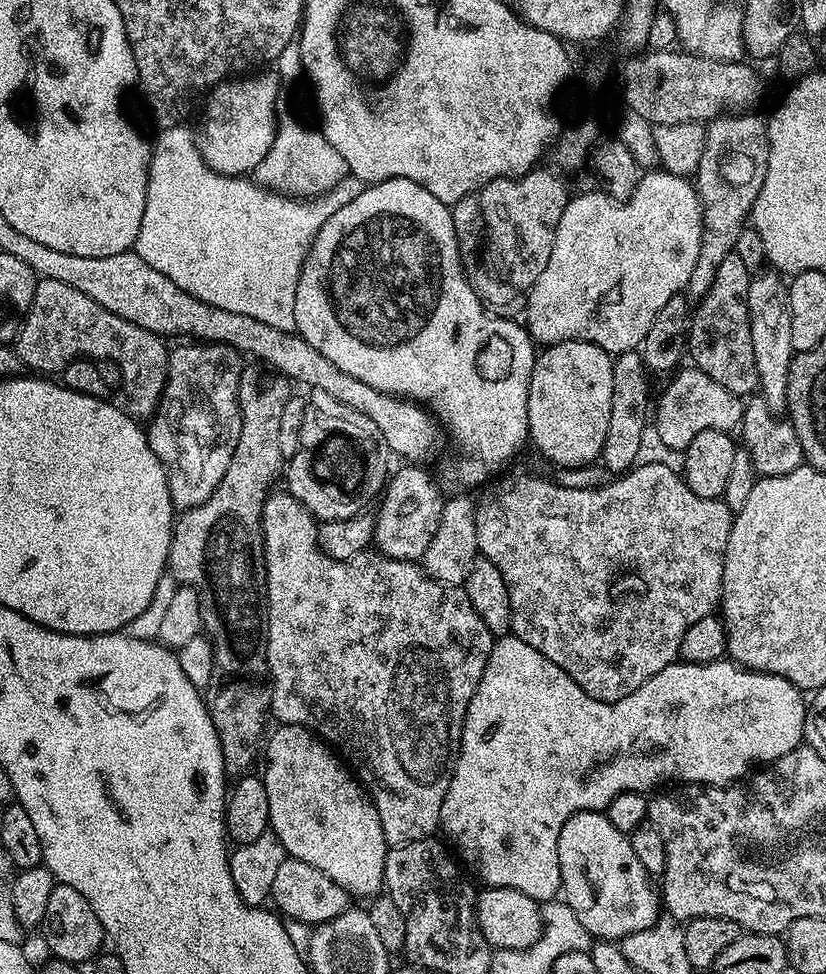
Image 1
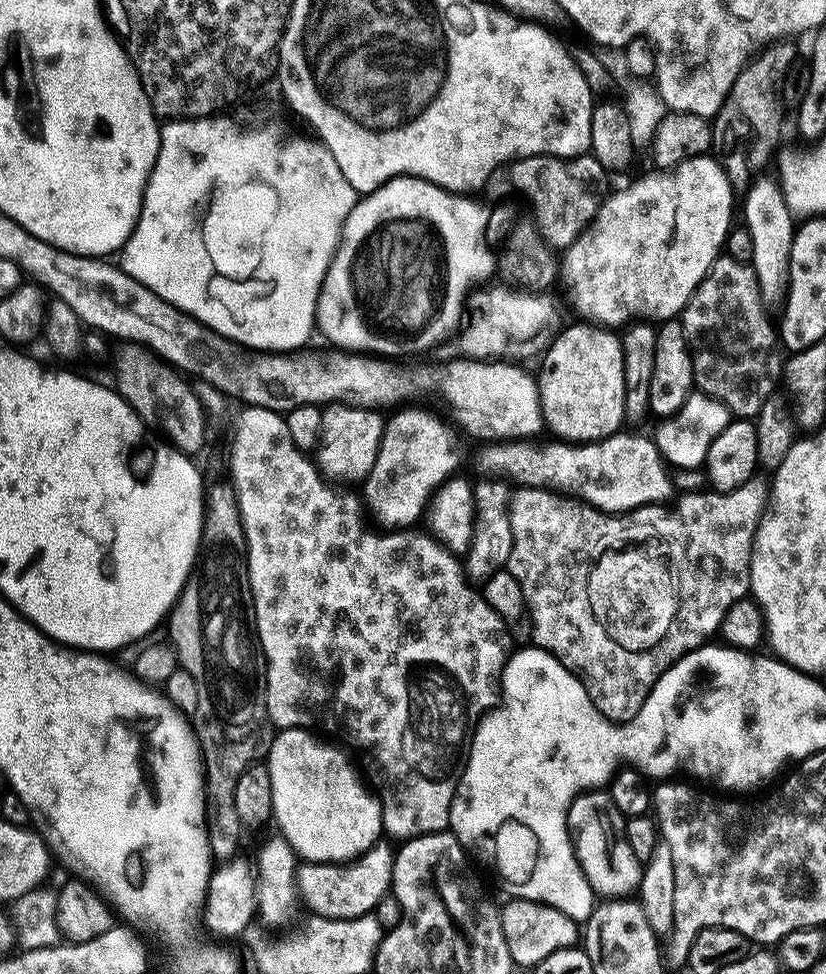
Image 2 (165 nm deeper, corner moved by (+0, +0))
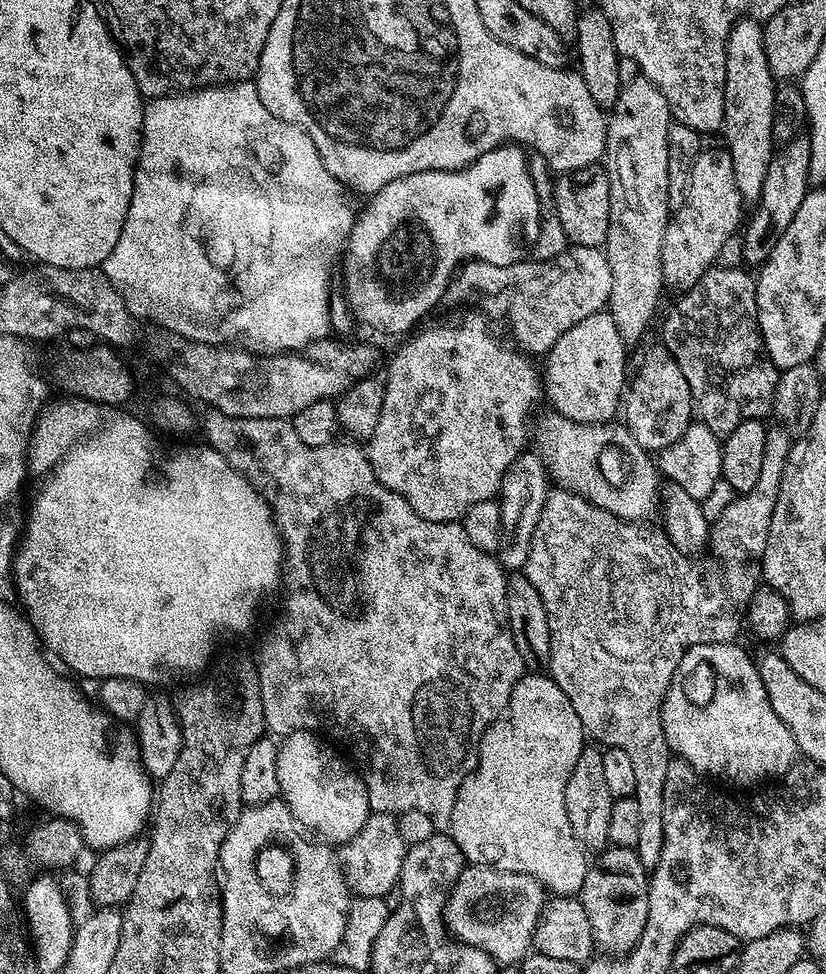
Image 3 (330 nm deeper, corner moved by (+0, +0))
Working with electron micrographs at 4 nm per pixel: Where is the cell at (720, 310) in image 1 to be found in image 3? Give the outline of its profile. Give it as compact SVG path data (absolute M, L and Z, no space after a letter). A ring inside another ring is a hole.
M743 267L709 268L698 283L681 295L684 297L677 302L676 309L669 314L664 324L663 343L674 353L676 361L682 366L682 372L686 374L695 411L705 416L701 417L713 430L719 429L719 424L725 424L725 429L731 430L741 420L767 417L772 412L772 399L776 397L776 384L780 380L780 372L768 356L764 335L760 332L756 280L748 277L744 271Z

